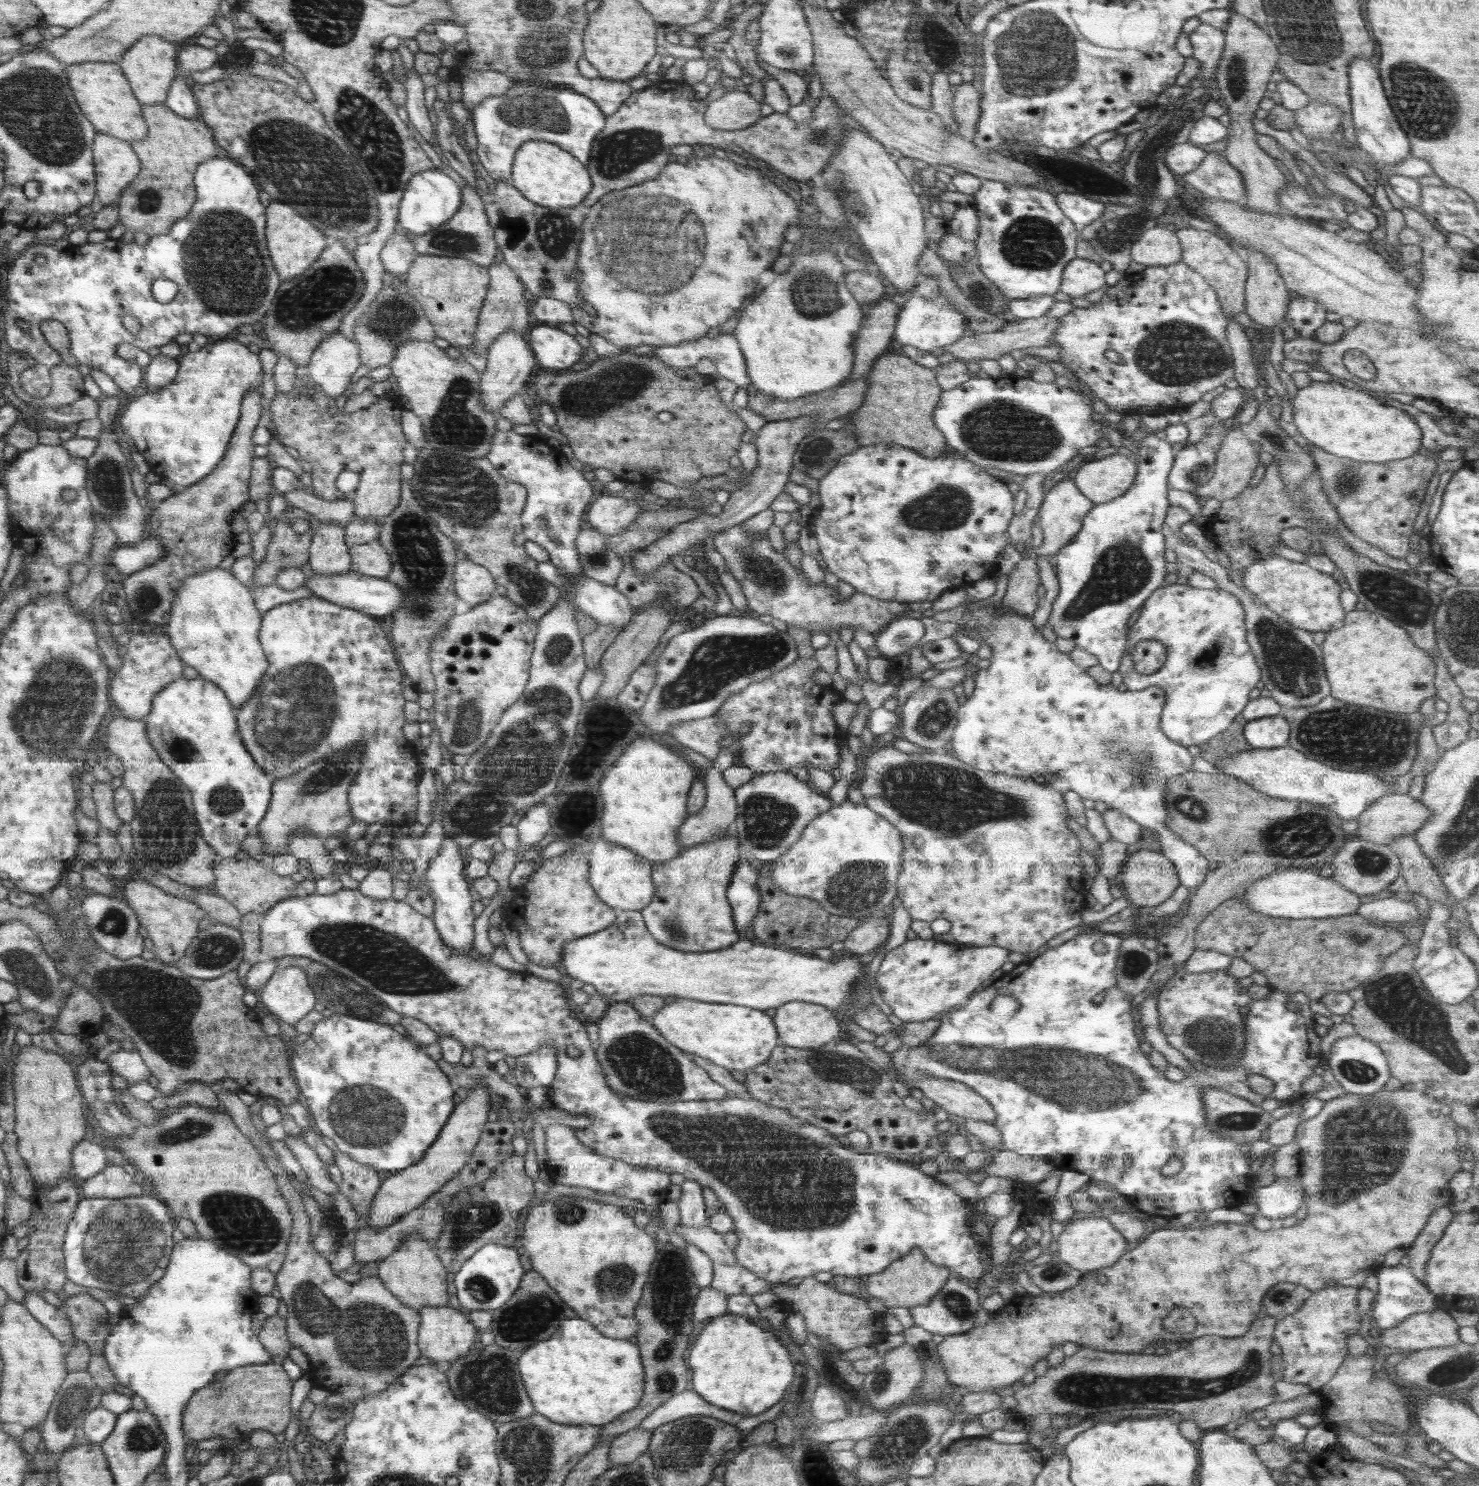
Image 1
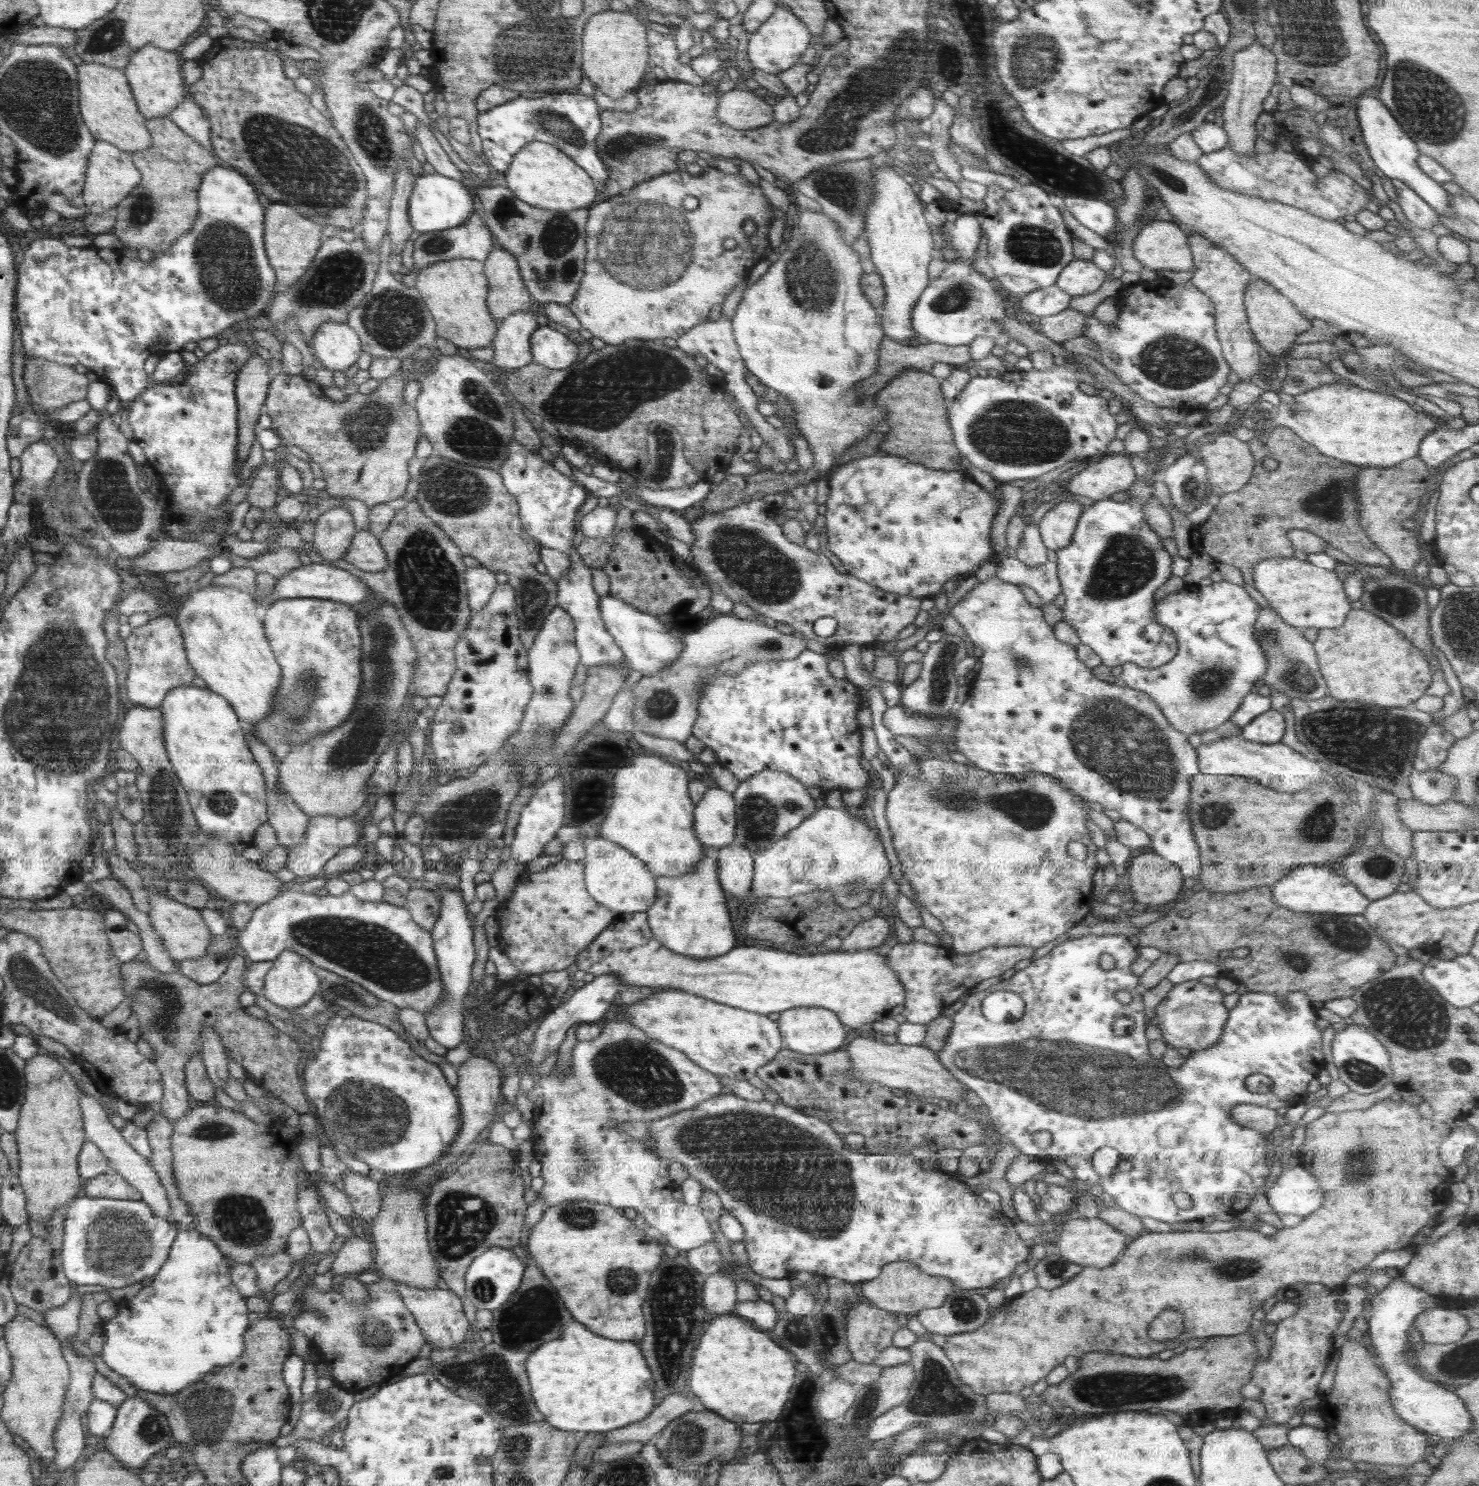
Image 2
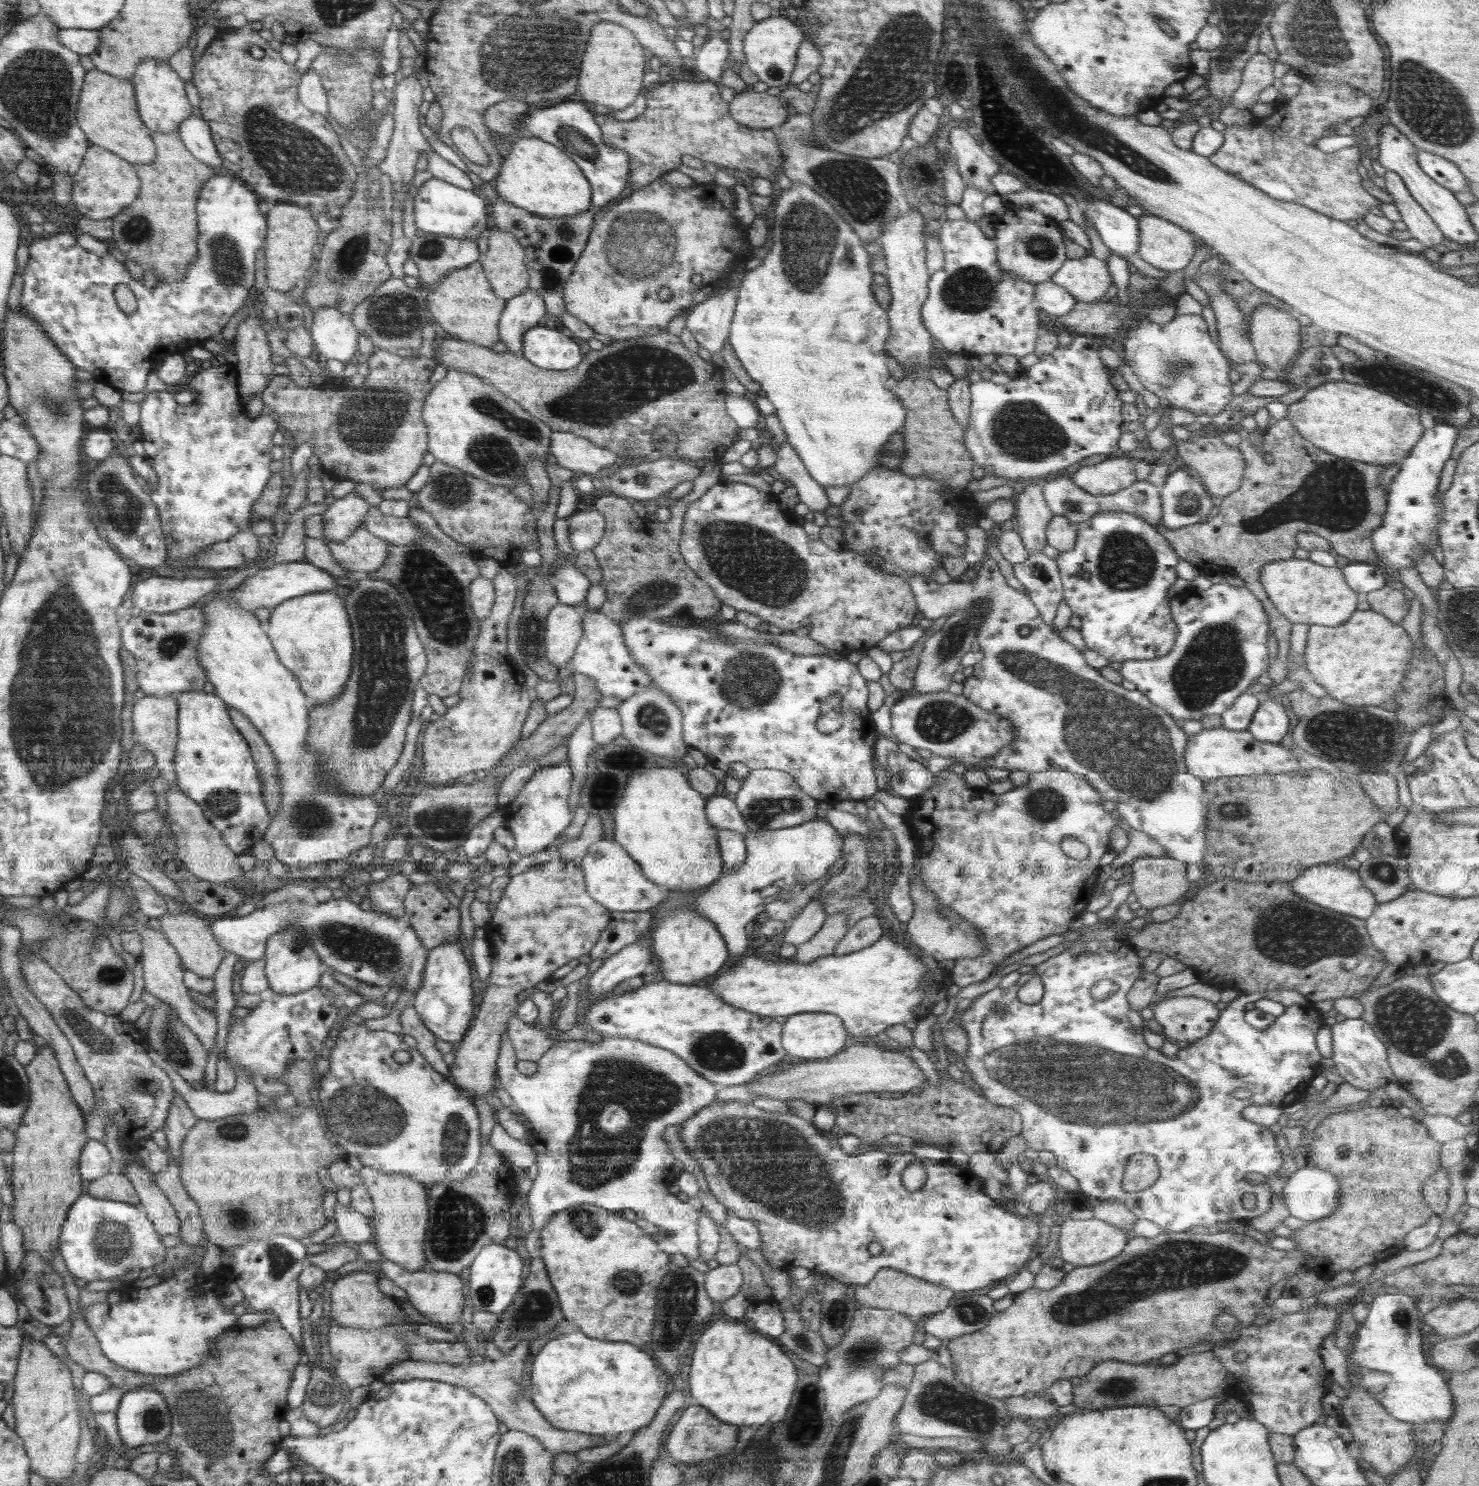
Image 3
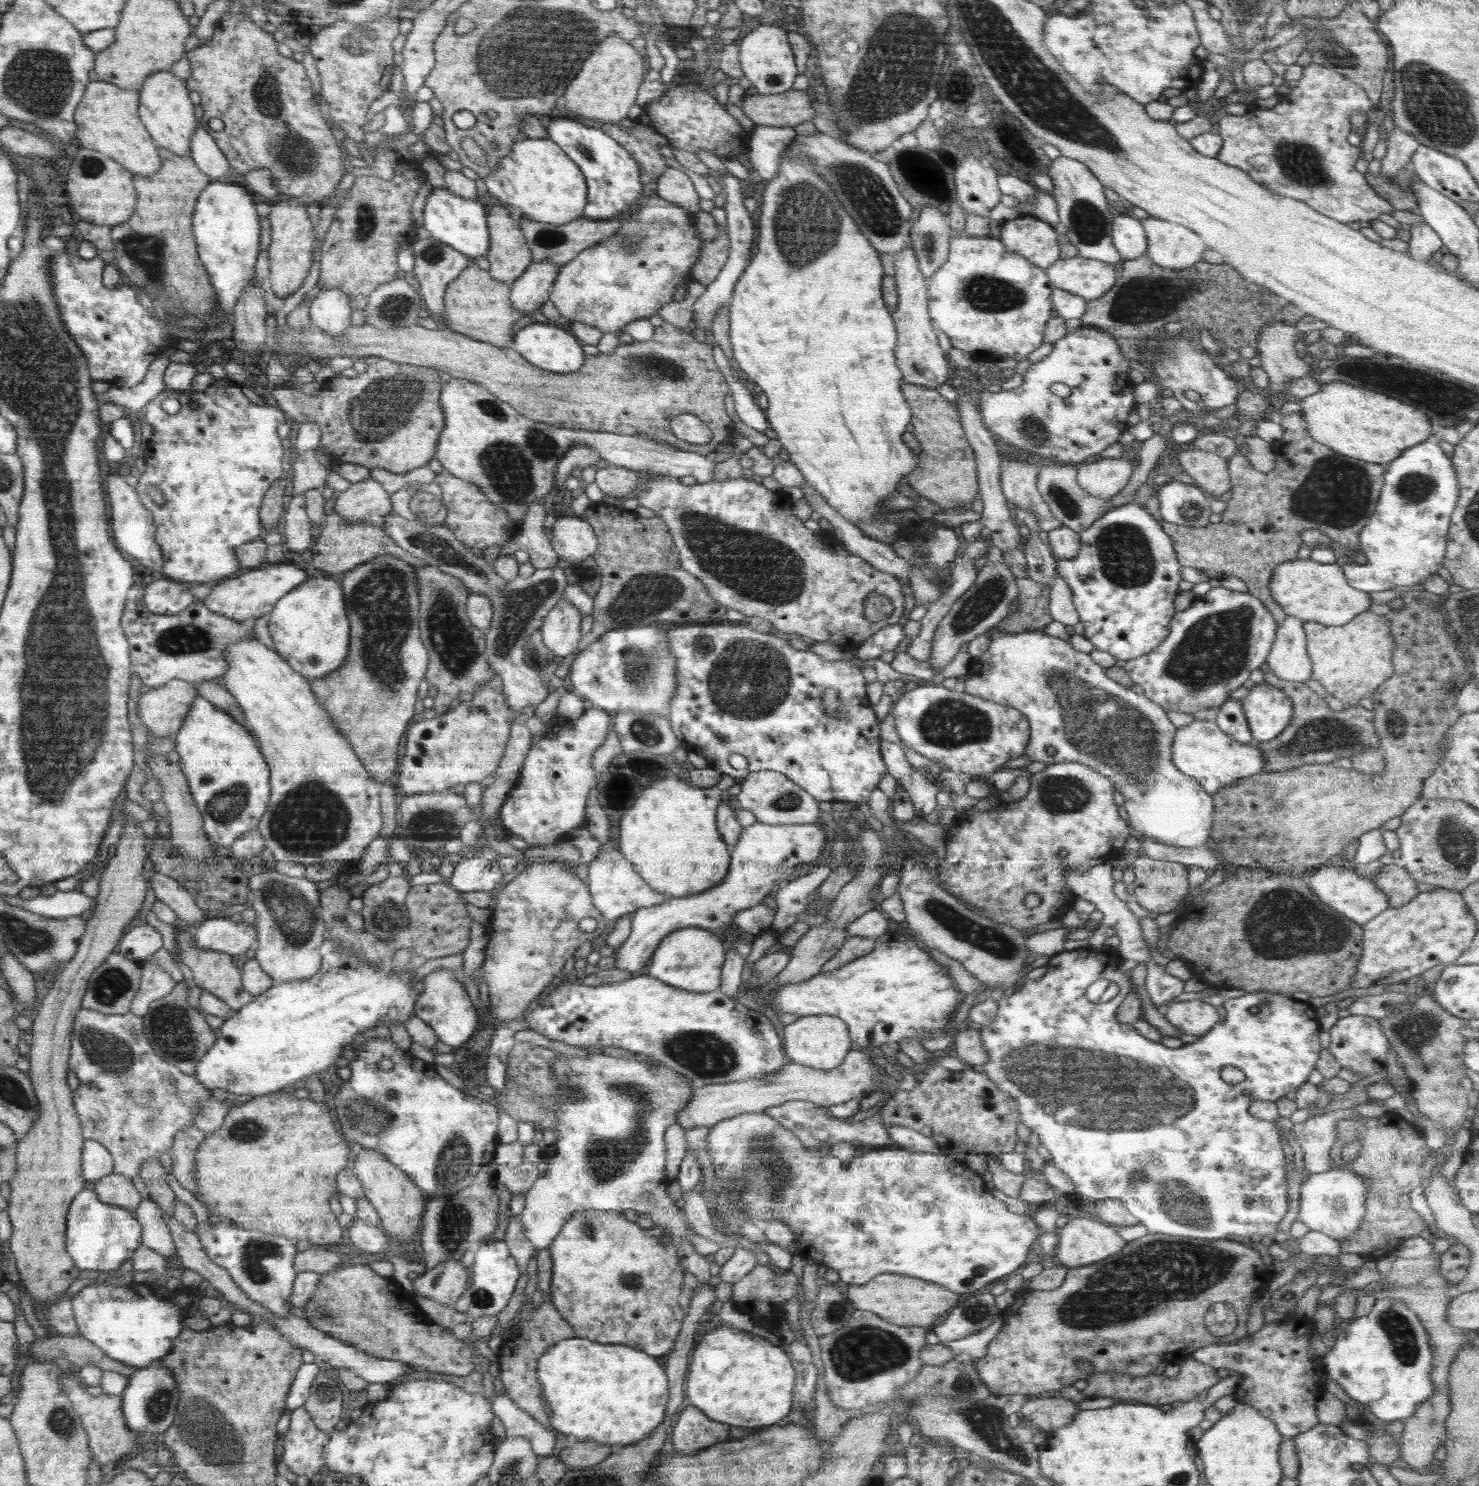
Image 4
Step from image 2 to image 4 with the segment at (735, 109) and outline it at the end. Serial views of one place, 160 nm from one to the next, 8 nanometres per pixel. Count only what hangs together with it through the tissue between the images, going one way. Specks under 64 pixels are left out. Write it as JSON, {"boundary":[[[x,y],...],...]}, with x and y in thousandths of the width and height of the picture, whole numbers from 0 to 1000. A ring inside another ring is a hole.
{"boundary":[[[535,60],[524,64],[511,63],[504,65],[500,70],[510,85],[537,85],[549,81],[552,77],[546,60]]]}

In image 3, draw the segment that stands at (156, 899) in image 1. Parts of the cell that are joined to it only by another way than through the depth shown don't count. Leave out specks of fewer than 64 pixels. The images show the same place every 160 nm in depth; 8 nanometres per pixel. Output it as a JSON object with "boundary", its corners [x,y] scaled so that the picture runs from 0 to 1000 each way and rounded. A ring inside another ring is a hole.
{"boundary":[[[123,612],[120,615],[112,614],[106,618],[108,624],[113,633],[119,639],[124,652],[132,653],[138,659],[144,658],[149,647],[153,643],[153,639],[149,637],[148,633],[143,627],[143,622],[138,618],[133,617],[131,614]]]}

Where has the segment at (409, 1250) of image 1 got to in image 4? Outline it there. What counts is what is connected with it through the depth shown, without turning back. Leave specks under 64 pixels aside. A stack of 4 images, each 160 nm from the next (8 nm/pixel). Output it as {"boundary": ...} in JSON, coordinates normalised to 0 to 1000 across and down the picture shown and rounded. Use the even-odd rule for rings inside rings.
{"boundary":[[[245,773],[242,777],[239,778],[239,782],[237,785],[241,789],[241,792],[245,796],[246,806],[253,812],[254,816],[257,818],[260,829],[272,838],[279,834],[281,828],[285,822],[287,816],[287,806],[285,801],[270,787],[267,783],[265,783],[256,774]]]}

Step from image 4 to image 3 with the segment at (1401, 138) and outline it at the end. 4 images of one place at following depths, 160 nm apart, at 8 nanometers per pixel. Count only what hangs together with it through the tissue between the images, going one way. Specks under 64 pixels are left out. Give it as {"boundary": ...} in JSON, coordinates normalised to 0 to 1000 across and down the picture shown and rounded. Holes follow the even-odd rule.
{"boundary":[[[938,114],[936,121],[936,127],[943,134],[942,137],[945,139],[951,156],[966,168],[972,167],[977,159],[972,155],[972,152],[963,140],[956,135],[948,120],[943,116]]]}

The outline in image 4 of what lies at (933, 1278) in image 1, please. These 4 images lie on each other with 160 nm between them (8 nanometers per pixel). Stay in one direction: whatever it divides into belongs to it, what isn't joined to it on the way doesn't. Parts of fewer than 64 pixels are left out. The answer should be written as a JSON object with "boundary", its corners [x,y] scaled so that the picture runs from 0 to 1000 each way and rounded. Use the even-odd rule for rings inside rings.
{"boundary":[[[598,857],[589,860],[583,865],[574,865],[571,869],[579,881],[586,882],[606,892],[623,892],[630,894],[638,889],[648,876],[649,871],[642,869],[639,865],[606,857]]]}

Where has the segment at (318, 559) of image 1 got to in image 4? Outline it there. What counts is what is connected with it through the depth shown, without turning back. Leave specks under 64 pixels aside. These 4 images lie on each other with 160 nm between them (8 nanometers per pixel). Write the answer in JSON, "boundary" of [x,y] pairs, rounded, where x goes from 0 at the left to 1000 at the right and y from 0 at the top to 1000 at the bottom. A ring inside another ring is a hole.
{"boundary":[[[252,322],[237,326],[237,328],[227,333],[226,344],[231,346],[235,350],[253,350],[265,345],[264,332],[258,326]]]}

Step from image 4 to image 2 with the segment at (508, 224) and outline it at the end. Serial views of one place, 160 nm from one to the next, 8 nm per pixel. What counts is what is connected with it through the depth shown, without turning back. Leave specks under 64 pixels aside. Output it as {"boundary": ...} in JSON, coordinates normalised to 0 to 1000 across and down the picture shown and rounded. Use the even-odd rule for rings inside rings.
{"boundary":[[[335,165],[327,178],[332,194],[330,208],[337,218],[348,210],[364,207],[362,201],[356,196],[351,175],[346,170]]]}

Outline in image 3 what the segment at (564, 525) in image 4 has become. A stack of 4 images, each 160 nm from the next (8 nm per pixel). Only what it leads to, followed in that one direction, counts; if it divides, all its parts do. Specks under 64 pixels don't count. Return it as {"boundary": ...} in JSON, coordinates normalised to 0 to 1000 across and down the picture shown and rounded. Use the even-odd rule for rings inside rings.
{"boundary":[[[392,342],[383,349],[388,372],[400,370],[408,361],[409,349],[403,343]]]}

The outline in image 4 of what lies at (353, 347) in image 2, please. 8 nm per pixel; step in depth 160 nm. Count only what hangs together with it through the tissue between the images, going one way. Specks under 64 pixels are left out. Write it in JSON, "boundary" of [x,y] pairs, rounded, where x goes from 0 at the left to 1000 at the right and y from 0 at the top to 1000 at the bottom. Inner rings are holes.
{"boundary":[[[230,194],[217,196],[209,207],[209,215],[224,227],[231,225],[237,219],[237,202],[235,197]]]}

